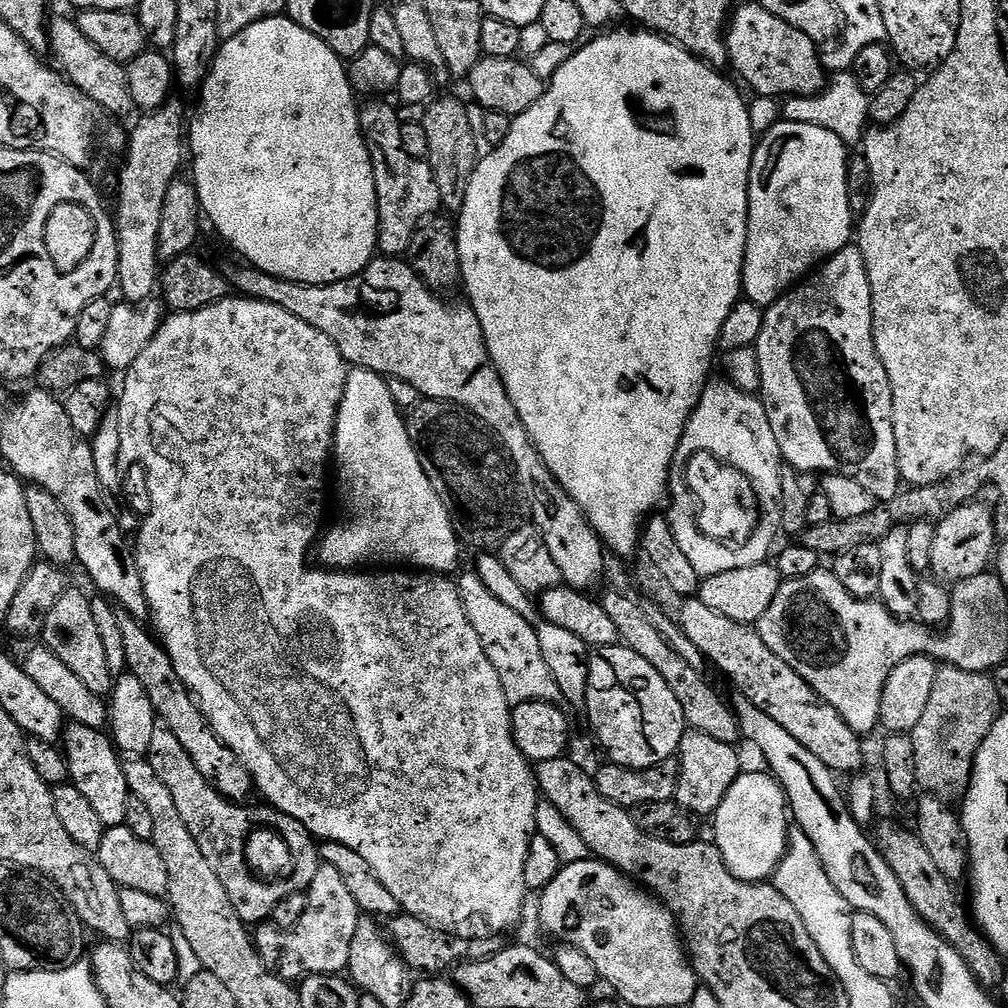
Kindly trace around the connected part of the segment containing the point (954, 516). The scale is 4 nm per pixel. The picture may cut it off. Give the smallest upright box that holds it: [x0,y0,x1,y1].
[930,502,998,582]

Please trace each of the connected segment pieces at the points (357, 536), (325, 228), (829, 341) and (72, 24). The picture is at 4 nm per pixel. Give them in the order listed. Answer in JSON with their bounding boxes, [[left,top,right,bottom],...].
[[318,368,462,574],[190,15,378,284],[755,247,902,502],[48,15,133,116]]

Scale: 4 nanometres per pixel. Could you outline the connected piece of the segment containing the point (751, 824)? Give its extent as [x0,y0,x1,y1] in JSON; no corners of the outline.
[714,771,790,884]

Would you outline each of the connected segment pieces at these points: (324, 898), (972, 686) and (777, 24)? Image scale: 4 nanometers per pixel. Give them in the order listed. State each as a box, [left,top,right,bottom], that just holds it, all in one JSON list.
[[254,863,362,982],[910,667,1002,802],[726,2,826,98]]

